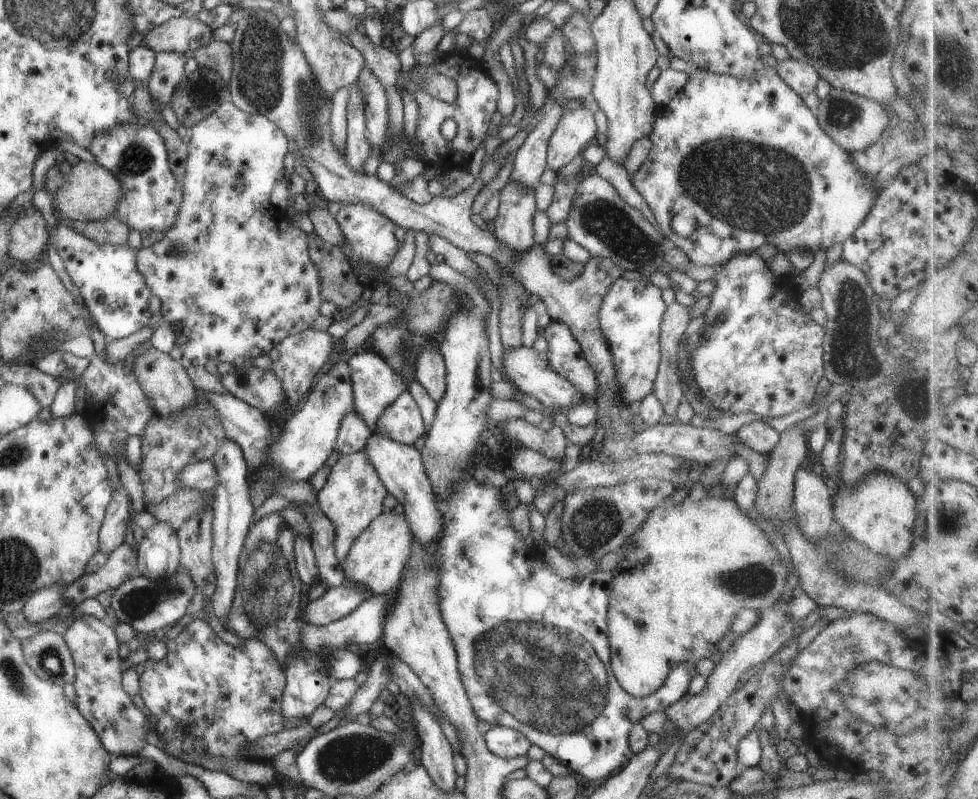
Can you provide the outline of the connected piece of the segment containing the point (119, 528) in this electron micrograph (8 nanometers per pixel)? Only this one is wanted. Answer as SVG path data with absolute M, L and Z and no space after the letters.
M122 486L121 490L112 493L111 501L107 506L99 532L101 551L107 555L124 543L124 534L131 523L127 497L128 491Z

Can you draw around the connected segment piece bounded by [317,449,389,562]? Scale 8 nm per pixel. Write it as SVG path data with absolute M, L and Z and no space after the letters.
M364 449L342 455L331 467L327 480L324 488L317 493L317 499L320 508L335 526L335 553L341 562L356 538L383 513L382 501L389 492Z

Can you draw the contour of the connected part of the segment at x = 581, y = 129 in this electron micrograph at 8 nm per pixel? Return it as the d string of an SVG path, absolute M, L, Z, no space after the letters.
M586 107L566 110L548 141L547 166L558 173L572 159L596 141L594 112Z

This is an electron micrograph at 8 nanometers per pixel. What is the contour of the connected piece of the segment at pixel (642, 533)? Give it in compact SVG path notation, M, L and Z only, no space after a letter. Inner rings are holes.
M687 496L678 504L665 504L664 502L652 508L648 513L648 518L645 518L645 520L646 522L643 522L643 525L640 525L621 546L624 554L621 554L615 568L610 571L613 572L613 587L612 592L609 594L607 631L611 652L611 667L620 686L631 697L647 697L655 690L658 690L664 684L670 671L674 670L674 667L680 663L688 661L696 665L700 658L709 658L712 652L718 650L718 642L725 638L730 631L735 614L739 610L746 608L758 611L761 608L768 607L769 604L778 602L781 594L784 594L784 587L789 584L784 580L786 571L781 566L776 547L768 540L764 532L758 526L752 524L750 518L738 508L734 499L707 497L694 501Z

